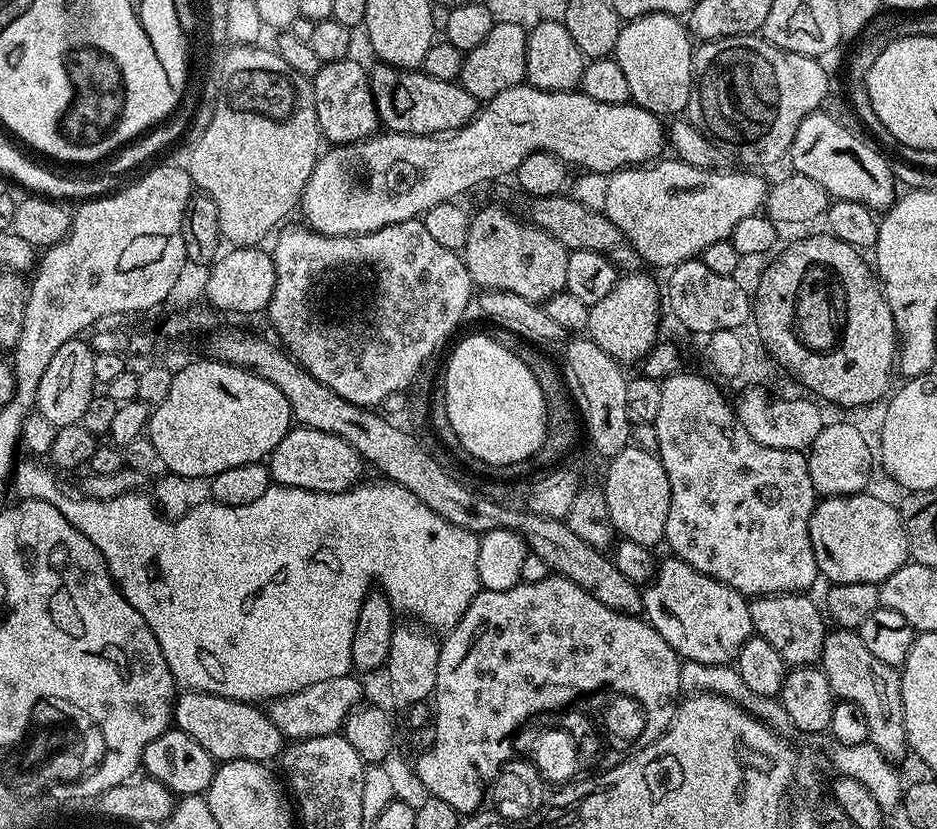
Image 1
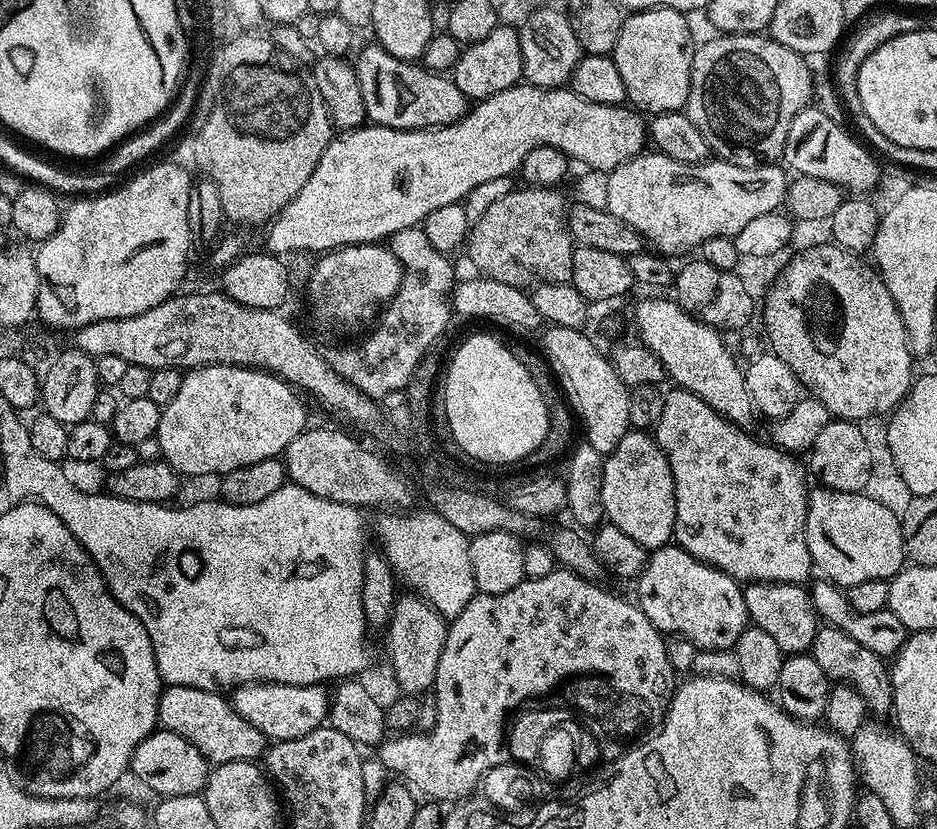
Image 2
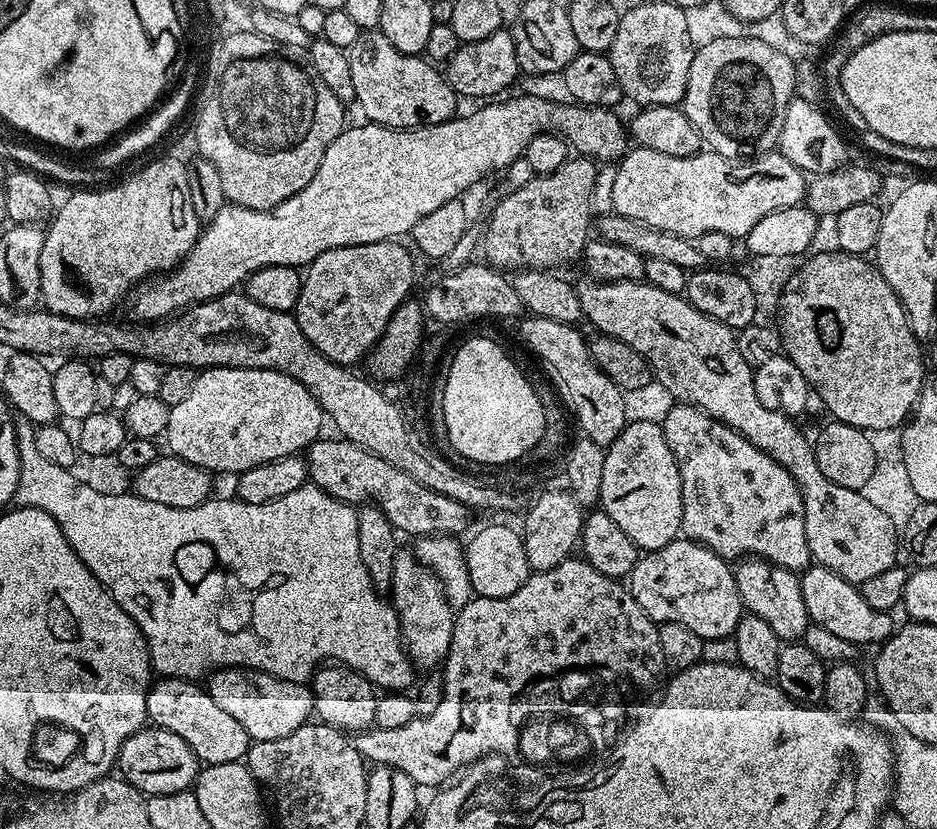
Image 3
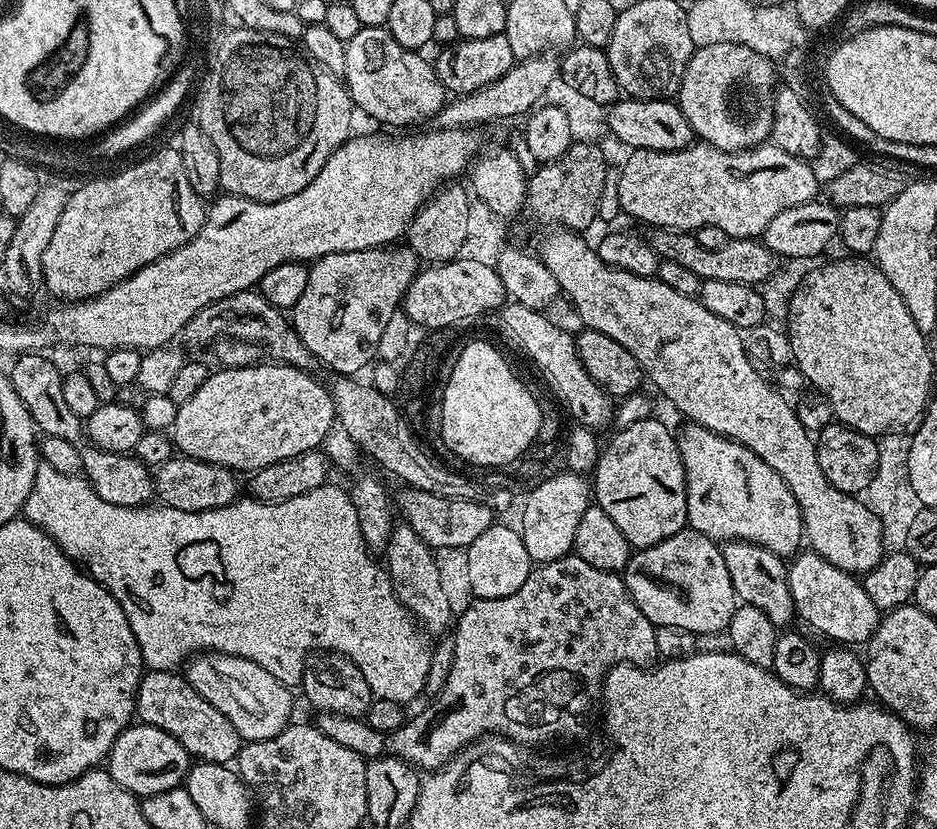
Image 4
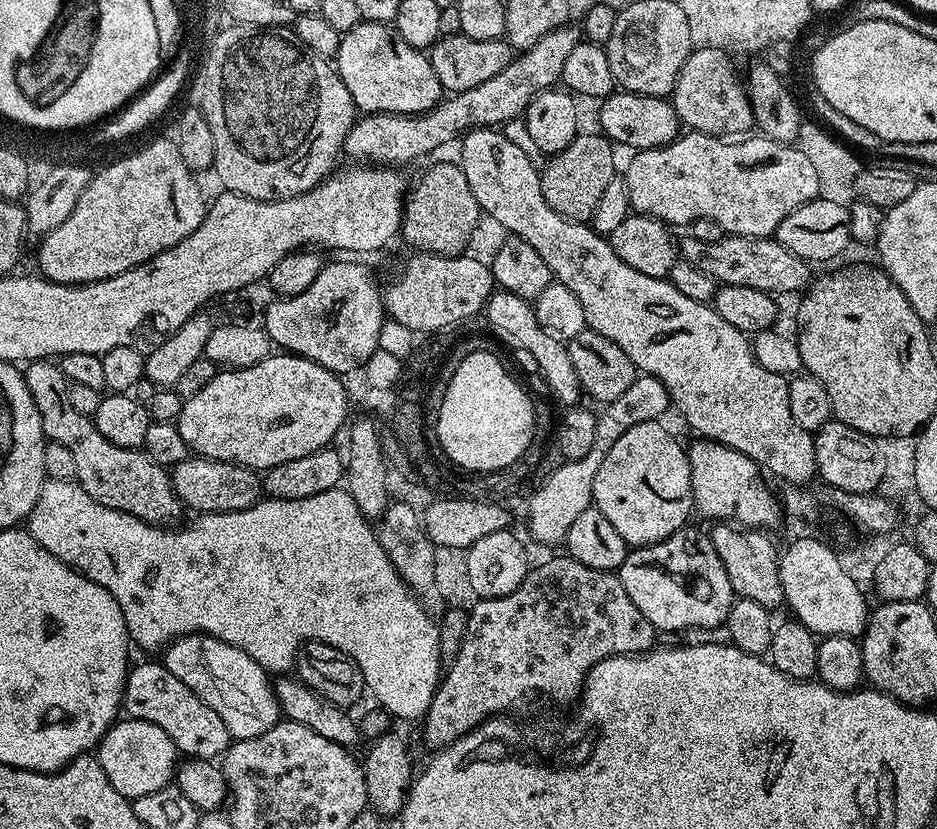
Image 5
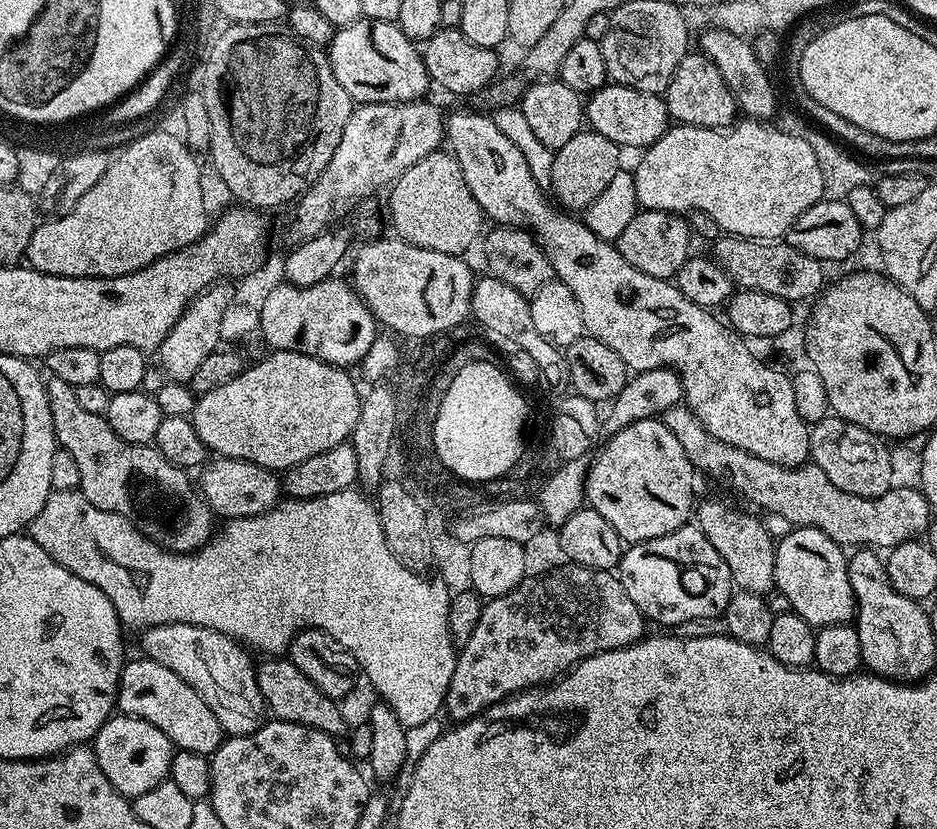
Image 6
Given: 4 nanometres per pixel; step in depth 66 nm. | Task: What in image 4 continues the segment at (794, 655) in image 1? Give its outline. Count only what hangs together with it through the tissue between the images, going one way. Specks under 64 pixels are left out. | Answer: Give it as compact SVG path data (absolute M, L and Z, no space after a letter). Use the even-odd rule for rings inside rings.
M729 540L723 545L722 551L737 601L758 606L758 610L762 610L762 614L766 614L766 618L770 618L777 629L787 629L791 625L788 623L797 619L797 614L796 603L788 585L788 564L785 557L745 540Z

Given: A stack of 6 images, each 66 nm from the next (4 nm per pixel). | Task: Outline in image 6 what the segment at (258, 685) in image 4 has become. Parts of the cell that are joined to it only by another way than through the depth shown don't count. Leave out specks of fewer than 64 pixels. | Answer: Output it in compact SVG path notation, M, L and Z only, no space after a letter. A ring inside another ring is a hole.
M159 624L139 633L140 648L147 659L174 670L214 710L214 718L228 736L245 736L259 728L266 716L264 699L258 690L254 660L237 641L226 634L193 624Z

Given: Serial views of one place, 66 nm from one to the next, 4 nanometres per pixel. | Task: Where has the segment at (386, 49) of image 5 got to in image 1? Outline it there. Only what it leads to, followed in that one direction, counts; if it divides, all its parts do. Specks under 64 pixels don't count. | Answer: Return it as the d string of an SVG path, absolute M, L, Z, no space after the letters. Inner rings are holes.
M377 63L371 69L372 93L376 113L385 129L404 132L408 136L438 136L457 132L476 116L478 101L456 82L430 78L423 70L400 70L391 64Z

